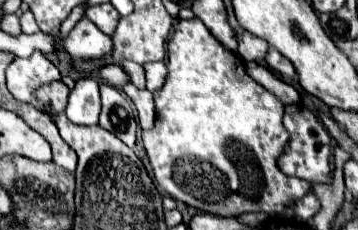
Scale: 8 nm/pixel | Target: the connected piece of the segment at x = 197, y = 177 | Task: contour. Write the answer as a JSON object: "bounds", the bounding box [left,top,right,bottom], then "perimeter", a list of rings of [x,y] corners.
{"bounds":[142,16,311,214],"perimeter":[[[197,16],[191,20],[179,20],[169,40],[169,78],[165,86],[153,94],[157,108],[155,126],[153,130],[142,131],[143,146],[161,190],[187,206],[203,210],[205,214],[277,214],[297,196],[305,196],[311,188],[309,182],[285,176],[277,168],[277,156],[289,140],[289,134],[281,124],[283,104],[269,90],[261,88],[261,84],[251,80],[243,66],[245,62],[219,44]]]}

